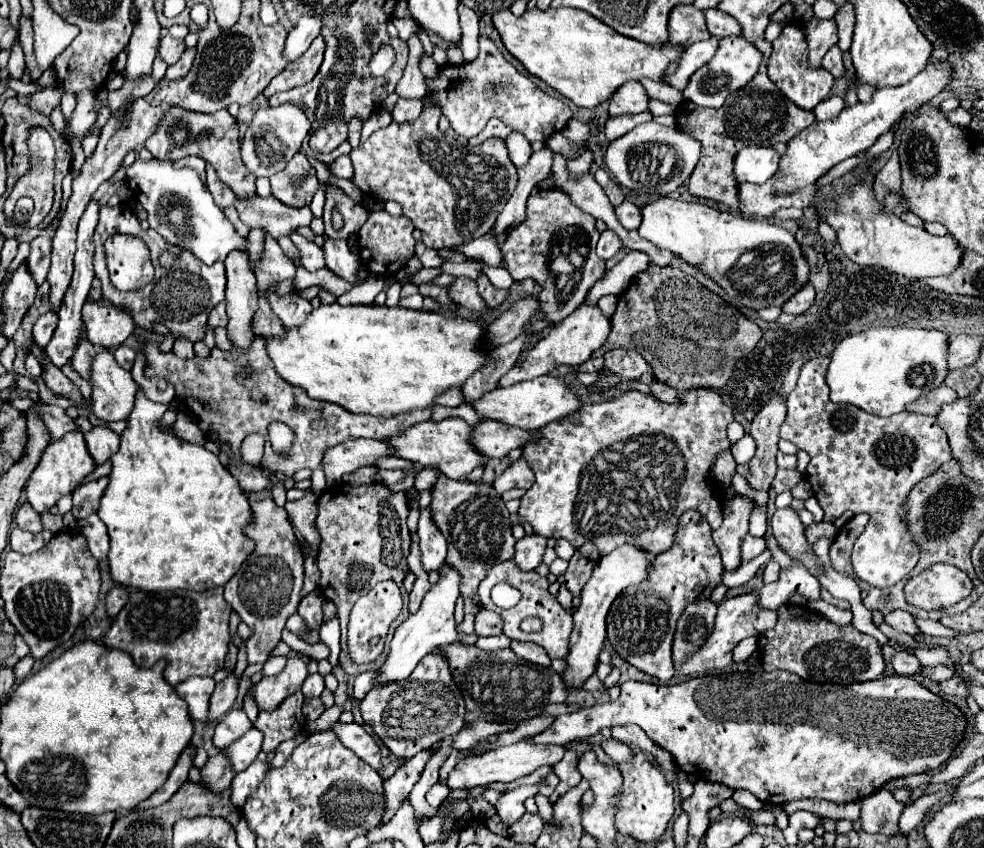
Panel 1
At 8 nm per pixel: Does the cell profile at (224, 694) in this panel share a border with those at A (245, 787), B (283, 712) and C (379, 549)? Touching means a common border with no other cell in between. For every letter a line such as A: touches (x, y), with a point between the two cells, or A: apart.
A: apart
B: apart
C: apart

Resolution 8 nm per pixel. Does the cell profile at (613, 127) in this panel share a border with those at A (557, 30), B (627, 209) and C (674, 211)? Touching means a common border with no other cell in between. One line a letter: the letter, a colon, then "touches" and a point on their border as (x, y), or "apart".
A: touches (628, 114)
B: apart
C: apart

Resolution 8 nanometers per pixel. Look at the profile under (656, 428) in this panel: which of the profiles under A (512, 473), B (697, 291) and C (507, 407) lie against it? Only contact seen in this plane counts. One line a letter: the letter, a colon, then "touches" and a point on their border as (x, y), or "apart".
A: touches (533, 472)
B: touches (700, 387)
C: touches (559, 418)

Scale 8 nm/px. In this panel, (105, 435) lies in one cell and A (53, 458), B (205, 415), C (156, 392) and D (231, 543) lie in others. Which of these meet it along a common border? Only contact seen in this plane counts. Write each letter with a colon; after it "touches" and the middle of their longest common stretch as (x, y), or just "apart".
A: touches (87, 450)
B: apart
C: apart
D: touches (118, 448)

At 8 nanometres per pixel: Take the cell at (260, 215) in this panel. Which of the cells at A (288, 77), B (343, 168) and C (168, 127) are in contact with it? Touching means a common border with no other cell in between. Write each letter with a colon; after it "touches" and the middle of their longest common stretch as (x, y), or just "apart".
A: apart
B: apart
C: touches (245, 197)

